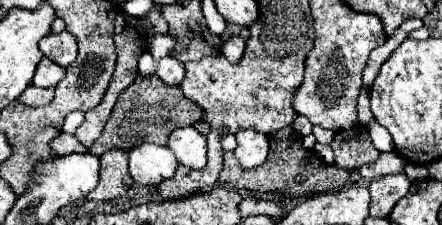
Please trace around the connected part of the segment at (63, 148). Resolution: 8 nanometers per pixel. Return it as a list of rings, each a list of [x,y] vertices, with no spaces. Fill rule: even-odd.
[[[64,132],[52,142],[52,150],[60,156],[72,154],[72,152],[82,152],[82,154],[88,152],[88,148],[84,148],[84,144],[80,144],[74,134],[64,134]]]

